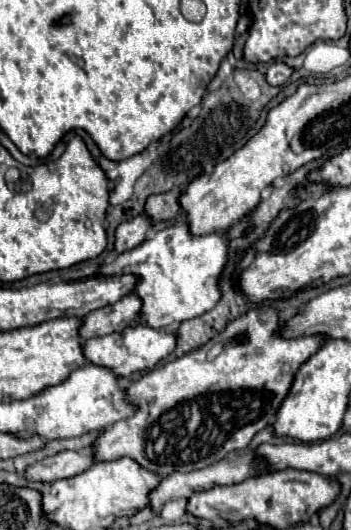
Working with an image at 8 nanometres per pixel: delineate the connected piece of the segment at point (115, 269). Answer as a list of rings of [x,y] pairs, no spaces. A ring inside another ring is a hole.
[[[187,223],[173,225],[157,231],[151,239],[143,241],[135,249],[117,255],[113,263],[101,265],[95,277],[133,275],[137,281],[131,293],[143,301],[139,321],[151,325],[153,329],[171,329],[183,321],[211,311],[217,305],[221,297],[217,281],[227,261],[227,245],[227,233],[193,237],[187,229]]]

